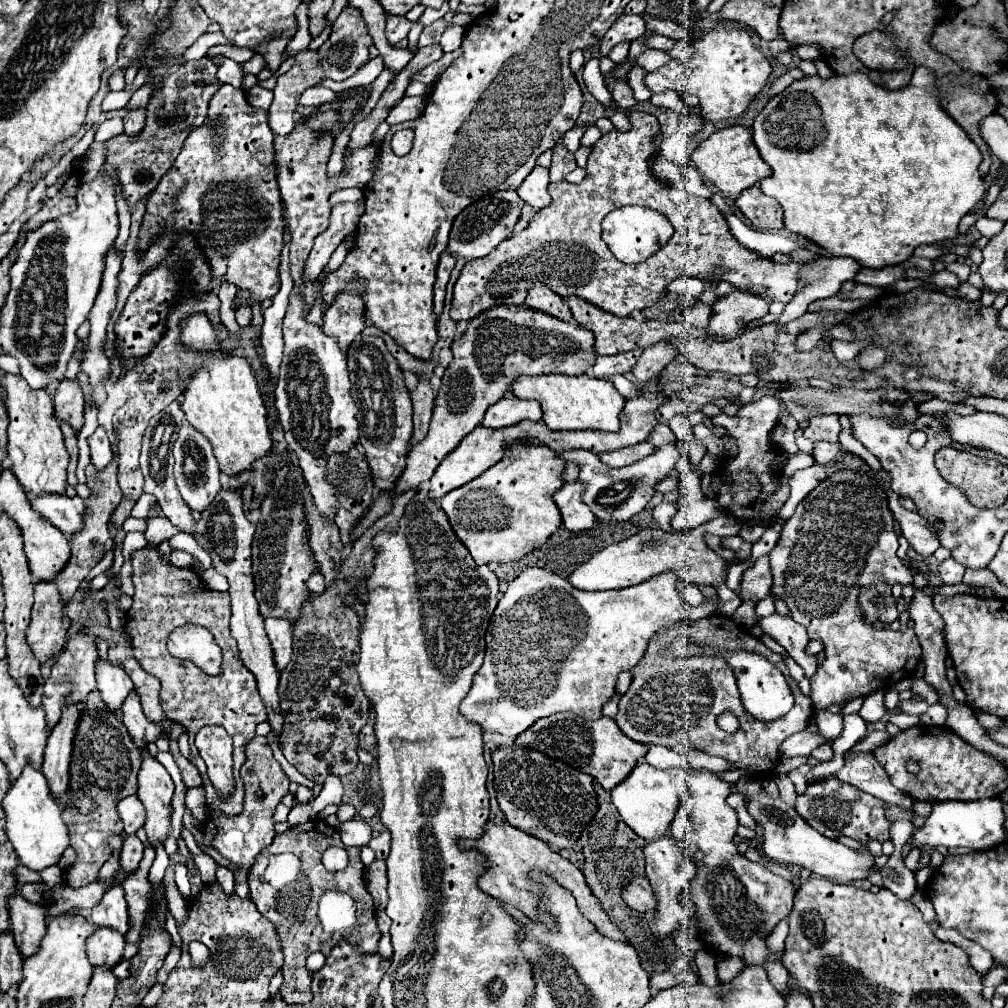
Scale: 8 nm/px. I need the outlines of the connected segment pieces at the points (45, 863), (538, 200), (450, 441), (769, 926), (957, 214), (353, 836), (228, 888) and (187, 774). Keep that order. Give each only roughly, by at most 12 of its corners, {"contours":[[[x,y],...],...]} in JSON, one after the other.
{"contours":[[[27,766],[1,806],[21,864],[55,866],[69,848],[61,806]],[[535,166],[517,188],[535,212],[551,204],[549,170]],[[491,308],[451,346],[429,434],[393,498],[427,482],[517,376],[585,374],[591,330]],[[715,772],[689,786],[669,834],[705,868],[685,890],[715,956],[763,966],[793,988],[765,938],[795,886],[747,860],[737,812]],[[917,68],[795,80],[761,192],[831,256],[959,236],[981,152]],[[363,820],[341,826],[345,846],[367,846],[371,826]],[[219,866],[217,882],[225,894],[233,894],[233,872]],[[169,738],[171,754],[187,788],[201,786],[197,768],[181,756],[177,740]]]}

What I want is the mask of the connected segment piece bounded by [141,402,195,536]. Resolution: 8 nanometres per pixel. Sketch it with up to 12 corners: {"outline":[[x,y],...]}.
{"outline":[[171,402],[143,438],[143,490],[179,532],[195,536],[175,488],[171,444],[183,410]]}

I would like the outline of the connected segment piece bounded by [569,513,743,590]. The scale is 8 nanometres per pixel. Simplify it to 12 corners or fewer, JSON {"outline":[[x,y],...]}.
{"outline":[[724,513],[687,534],[645,528],[581,564],[579,590],[637,586],[663,572],[721,586],[729,562],[705,532],[737,535]]}

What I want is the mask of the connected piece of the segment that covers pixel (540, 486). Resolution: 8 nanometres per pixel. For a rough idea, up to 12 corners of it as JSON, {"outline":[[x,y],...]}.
{"outline":[[517,446],[441,498],[477,564],[507,564],[561,526],[565,462]]}

